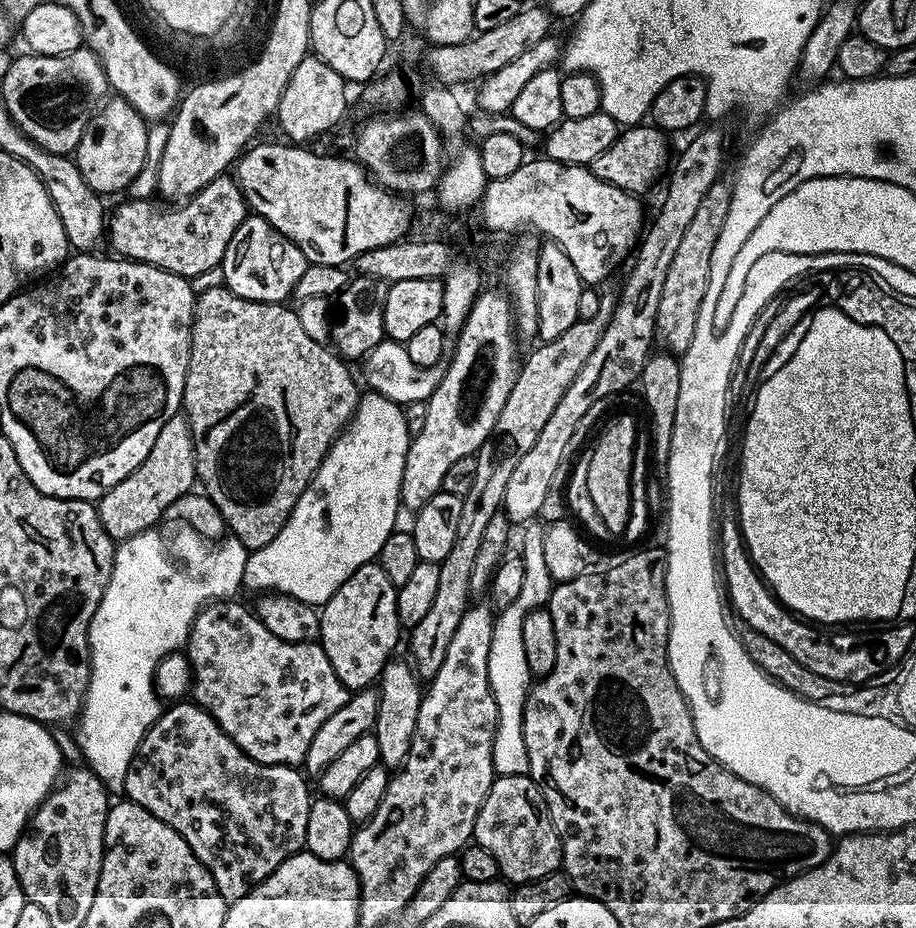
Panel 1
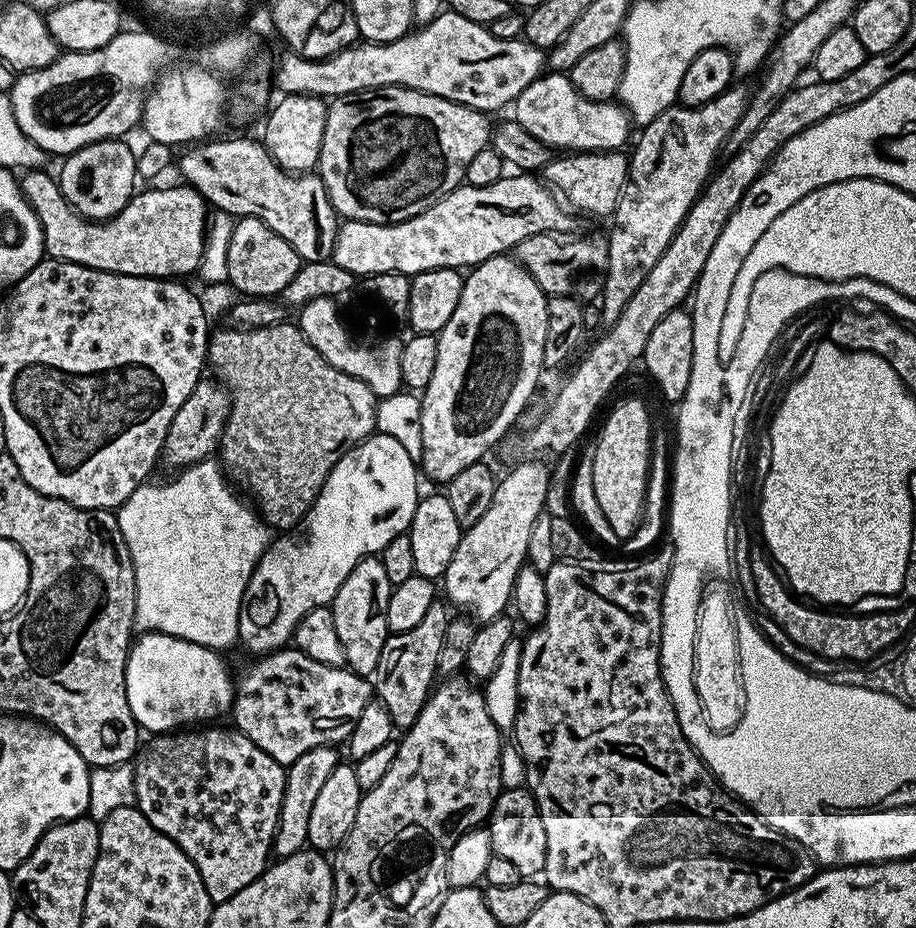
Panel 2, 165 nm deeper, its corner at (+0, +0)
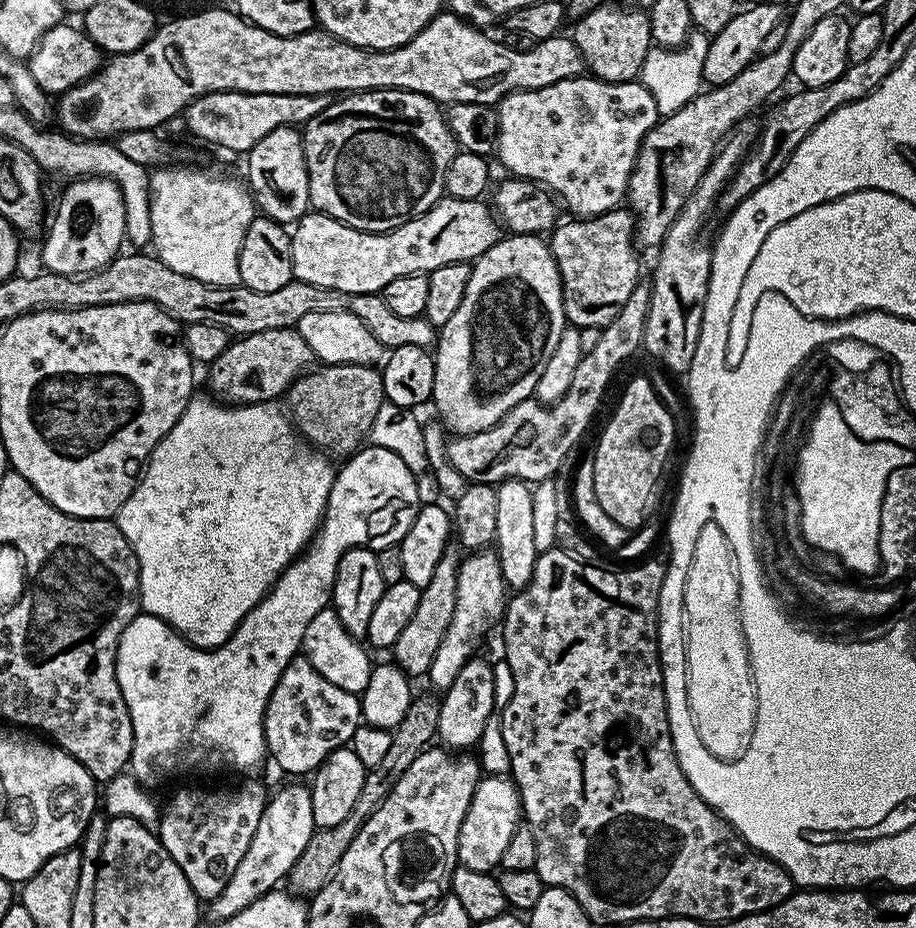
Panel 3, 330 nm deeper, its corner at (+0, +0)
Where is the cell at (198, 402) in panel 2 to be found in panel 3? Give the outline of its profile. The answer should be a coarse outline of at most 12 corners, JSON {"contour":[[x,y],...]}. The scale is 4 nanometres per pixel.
{"contour":[[295,328],[233,339],[207,369],[229,406],[279,401],[314,357]]}

